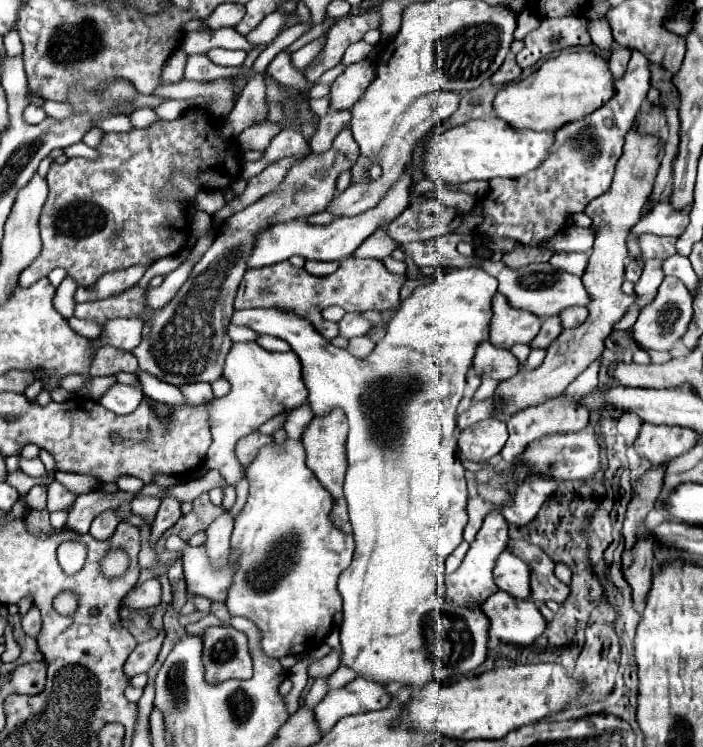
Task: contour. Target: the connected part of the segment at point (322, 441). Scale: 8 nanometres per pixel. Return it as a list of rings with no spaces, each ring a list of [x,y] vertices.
[[[334,408],[324,416],[314,416],[312,418],[312,422],[304,428],[302,444],[304,444],[304,450],[306,450],[306,466],[314,472],[314,476],[320,480],[320,484],[334,498],[334,508],[330,512],[330,522],[338,530],[342,530],[344,534],[352,534],[352,526],[350,526],[350,518],[348,518],[348,504],[346,504],[344,492],[342,492],[344,474],[346,474],[346,434],[348,434],[346,416],[340,412],[340,408]]]

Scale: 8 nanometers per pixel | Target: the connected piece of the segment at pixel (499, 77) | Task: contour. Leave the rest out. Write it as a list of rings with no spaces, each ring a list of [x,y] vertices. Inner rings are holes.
[[[510,54],[510,56],[504,60],[504,64],[500,66],[500,70],[498,70],[490,80],[492,80],[492,84],[506,84],[506,82],[514,82],[514,80],[518,80],[518,78],[520,78],[520,72],[522,72],[522,68],[516,64],[514,54]]]

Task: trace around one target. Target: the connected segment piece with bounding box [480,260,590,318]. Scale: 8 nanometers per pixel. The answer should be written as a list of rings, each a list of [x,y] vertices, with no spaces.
[[[484,260],[480,262],[480,268],[484,268],[484,272],[492,274],[500,286],[498,292],[502,292],[504,296],[508,296],[508,302],[516,308],[524,308],[530,310],[534,314],[538,314],[540,318],[546,316],[558,316],[564,308],[572,308],[572,306],[588,306],[588,292],[582,286],[582,278],[576,274],[570,274],[566,270],[558,270],[554,266],[550,266],[548,262],[542,264],[528,264],[522,266],[518,270],[510,270],[508,266],[504,266],[502,262],[494,262],[494,260]]]

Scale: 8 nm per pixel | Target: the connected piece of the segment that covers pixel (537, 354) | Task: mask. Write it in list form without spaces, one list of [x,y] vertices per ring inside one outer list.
[[[532,350],[532,352],[530,352],[530,356],[528,356],[528,362],[524,362],[524,364],[522,364],[522,370],[528,370],[528,372],[530,372],[532,368],[538,368],[538,366],[542,364],[544,354],[546,354],[544,350]]]

